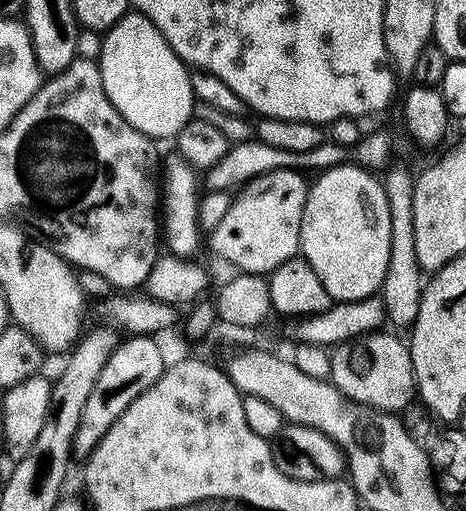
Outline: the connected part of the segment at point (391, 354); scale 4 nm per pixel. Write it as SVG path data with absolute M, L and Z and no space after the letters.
M376 330L368 335L359 336L355 340L347 340L344 344L338 345L330 353L331 358L331 375L329 377L331 383L336 384L338 388L345 393L349 398L353 398L357 402L361 402L362 404L368 404L370 408L378 408L380 412L389 412L392 414L398 413L400 410L398 408L403 408L406 406L407 403L410 402L411 396L412 400L413 397L416 395L417 389L415 386L415 375L413 374L413 362L411 361L411 350L410 347L406 343L403 344L401 341L398 340L395 336L386 336L386 331L383 330Z

